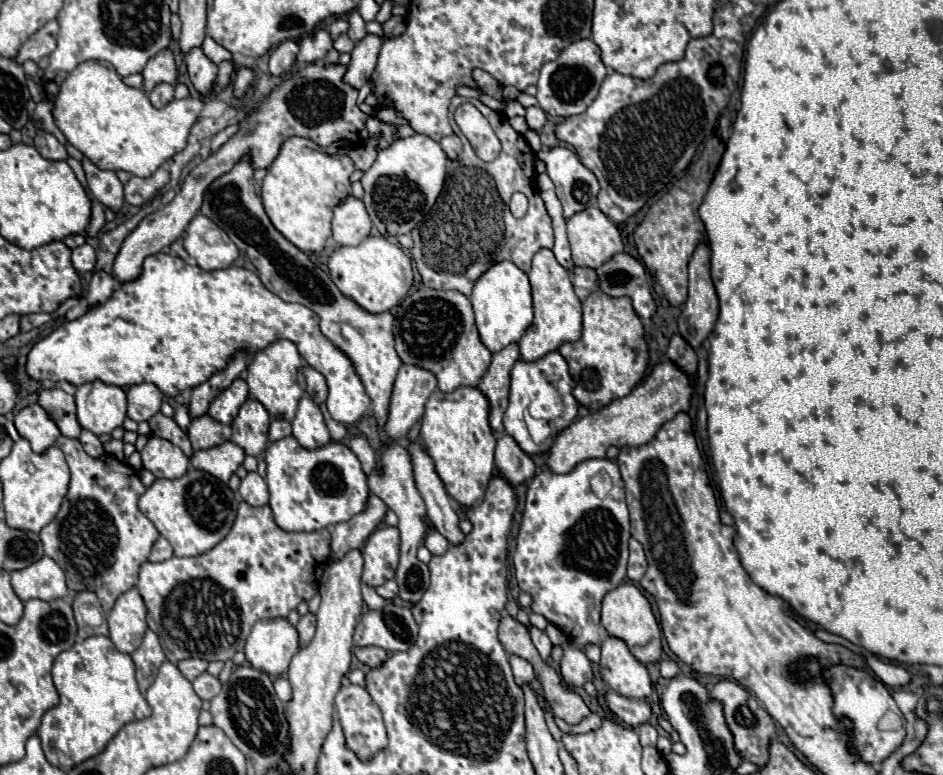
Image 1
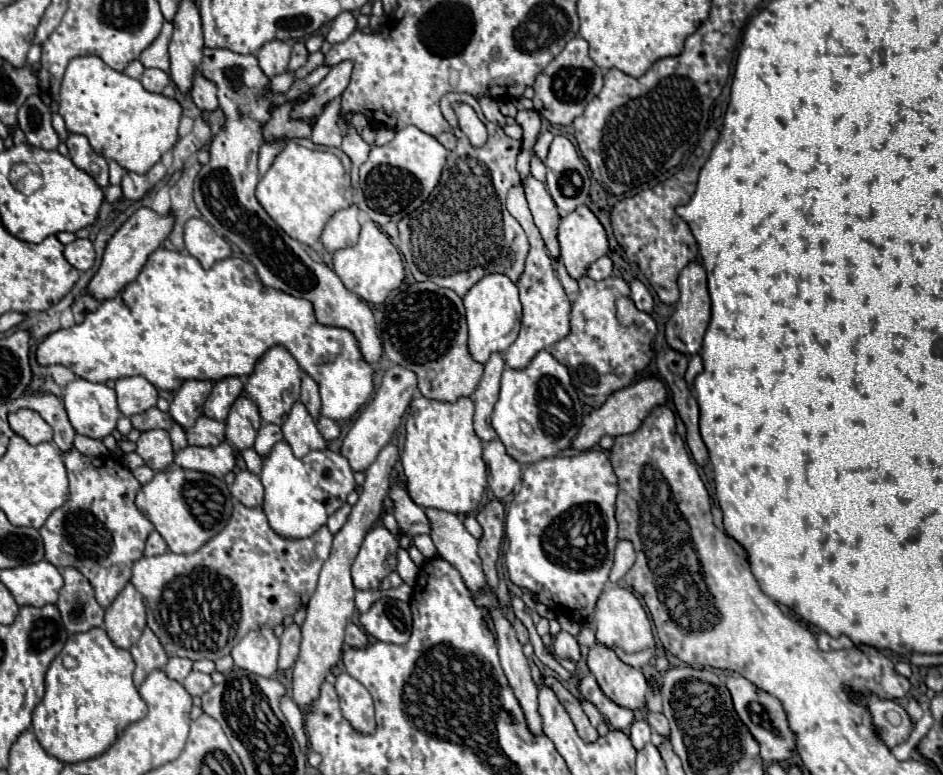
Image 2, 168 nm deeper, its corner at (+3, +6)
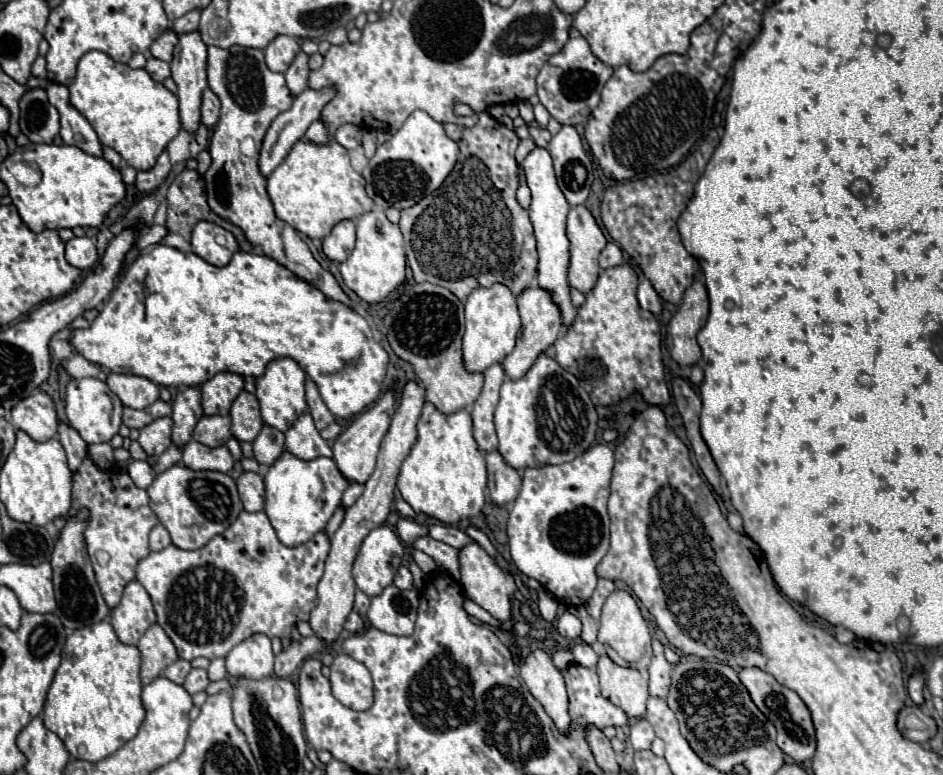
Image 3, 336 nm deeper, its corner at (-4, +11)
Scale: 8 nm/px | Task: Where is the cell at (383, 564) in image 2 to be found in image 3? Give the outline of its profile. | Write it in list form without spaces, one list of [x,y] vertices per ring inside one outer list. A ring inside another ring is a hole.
[[[380,525],[372,529],[364,539],[352,569],[358,589],[370,597],[380,595],[384,587],[392,585],[394,573],[402,565],[402,557],[404,547],[390,527]]]

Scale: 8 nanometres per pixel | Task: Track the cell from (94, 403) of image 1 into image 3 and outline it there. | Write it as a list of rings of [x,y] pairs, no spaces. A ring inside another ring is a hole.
[[[96,377],[72,379],[66,387],[66,415],[68,423],[80,433],[86,443],[108,443],[122,425],[122,403],[110,391],[110,387]]]

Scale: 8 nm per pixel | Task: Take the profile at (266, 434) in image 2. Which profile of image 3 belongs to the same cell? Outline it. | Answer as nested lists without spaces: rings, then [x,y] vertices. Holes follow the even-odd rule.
[[[264,425],[260,435],[254,439],[256,461],[264,465],[272,465],[282,451],[284,451],[284,433],[270,425]]]

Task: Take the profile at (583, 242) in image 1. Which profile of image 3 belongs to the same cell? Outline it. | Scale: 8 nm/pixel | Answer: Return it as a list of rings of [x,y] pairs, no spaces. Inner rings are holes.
[[[584,205],[570,209],[566,235],[570,239],[572,255],[572,267],[568,267],[568,281],[578,291],[588,293],[598,279],[598,255],[608,241],[600,225]]]

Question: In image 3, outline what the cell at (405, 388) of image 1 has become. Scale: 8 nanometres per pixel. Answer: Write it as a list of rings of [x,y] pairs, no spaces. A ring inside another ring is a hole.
[[[390,387],[372,407],[368,407],[364,413],[360,413],[348,425],[348,429],[334,441],[334,445],[332,445],[334,459],[336,459],[336,465],[340,467],[340,471],[344,473],[346,479],[366,483],[368,475],[372,475],[374,465],[376,465],[376,457],[378,457],[378,451],[380,451],[380,443],[382,443],[384,435],[388,433],[392,415],[396,411],[396,401],[398,401],[398,393],[394,391],[394,387]]]

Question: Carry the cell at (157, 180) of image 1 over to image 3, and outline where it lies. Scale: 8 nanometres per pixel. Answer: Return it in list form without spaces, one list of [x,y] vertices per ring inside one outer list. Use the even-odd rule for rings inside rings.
[[[162,153],[152,169],[148,169],[148,171],[138,171],[136,183],[134,183],[136,189],[142,191],[142,193],[154,191],[154,189],[166,179],[166,175],[170,173],[170,167],[172,167],[172,163],[170,163],[170,159],[168,159],[168,153]]]

